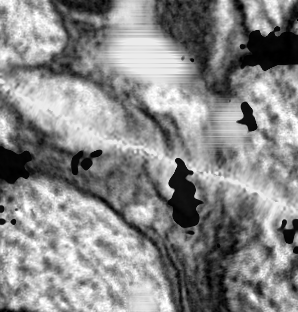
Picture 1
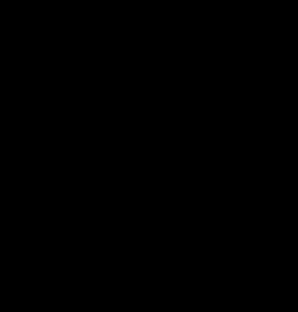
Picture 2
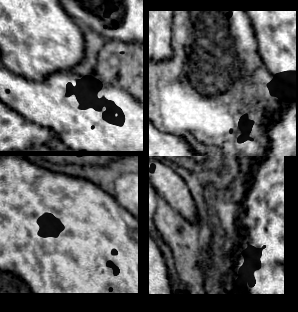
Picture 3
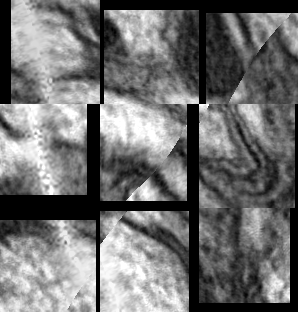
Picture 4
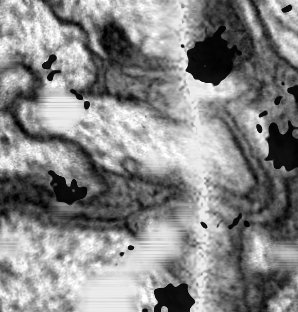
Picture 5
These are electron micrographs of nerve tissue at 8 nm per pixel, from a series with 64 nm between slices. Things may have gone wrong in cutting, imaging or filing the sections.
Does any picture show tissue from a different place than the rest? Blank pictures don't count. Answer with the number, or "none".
none

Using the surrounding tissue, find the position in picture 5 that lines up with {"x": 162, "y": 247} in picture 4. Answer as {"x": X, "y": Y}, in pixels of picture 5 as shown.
{"x": 168, "y": 275}

